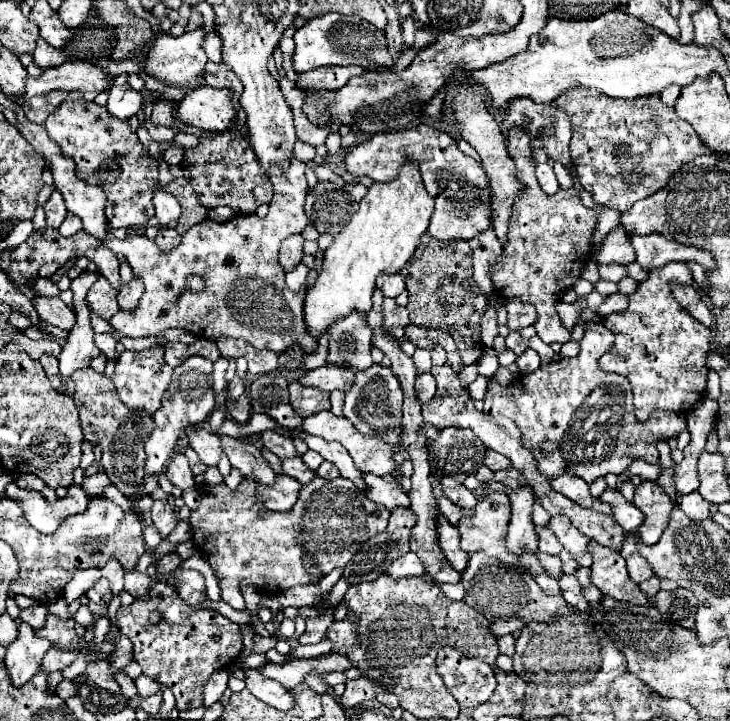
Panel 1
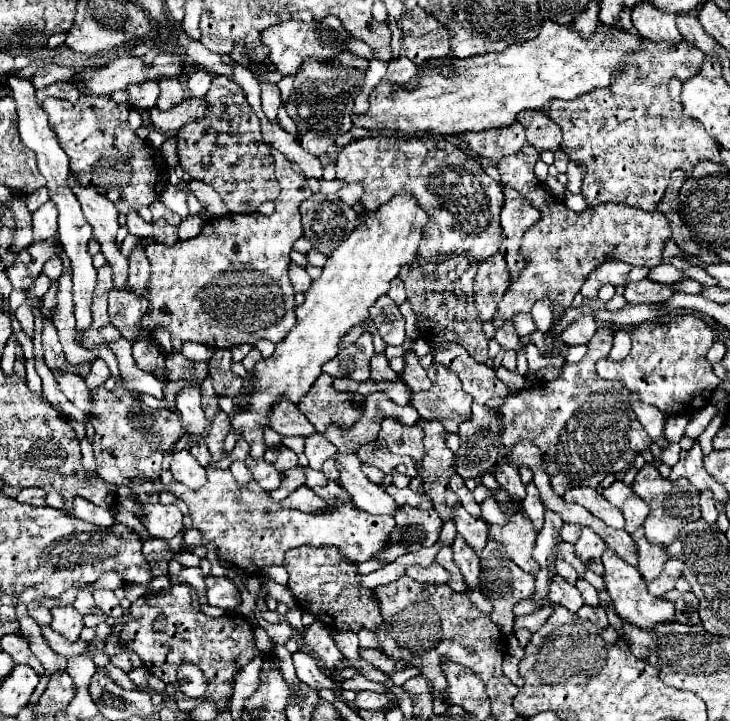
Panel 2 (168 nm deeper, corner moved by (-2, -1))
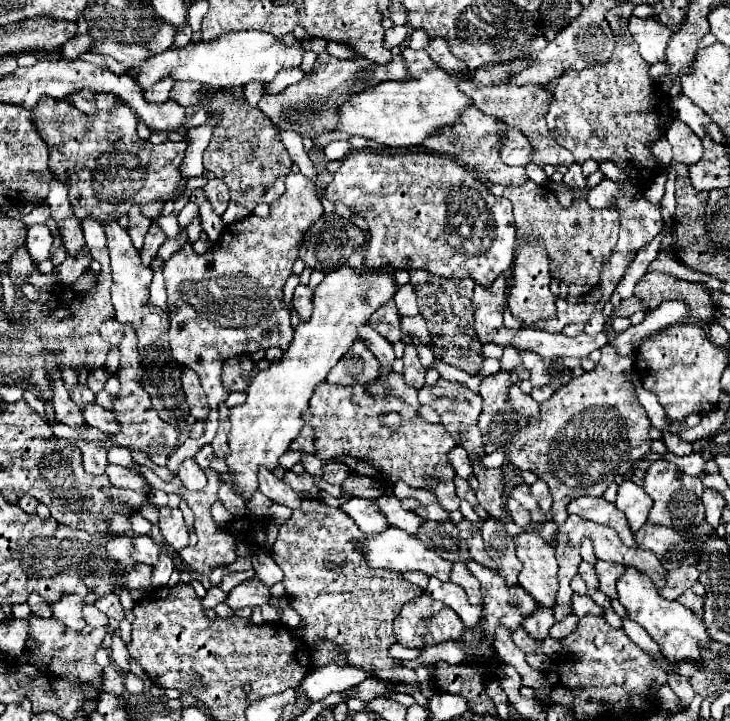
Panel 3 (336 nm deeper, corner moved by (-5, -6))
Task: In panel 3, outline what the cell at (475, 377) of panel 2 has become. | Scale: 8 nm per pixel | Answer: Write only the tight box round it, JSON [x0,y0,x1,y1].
[508,385,540,417]

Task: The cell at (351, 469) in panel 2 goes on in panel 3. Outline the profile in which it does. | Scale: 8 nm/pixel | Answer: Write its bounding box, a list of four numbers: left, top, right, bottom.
[370,495,424,535]

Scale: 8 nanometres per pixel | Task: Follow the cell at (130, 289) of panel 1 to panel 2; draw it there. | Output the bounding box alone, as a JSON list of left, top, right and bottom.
[129,246,149,296]

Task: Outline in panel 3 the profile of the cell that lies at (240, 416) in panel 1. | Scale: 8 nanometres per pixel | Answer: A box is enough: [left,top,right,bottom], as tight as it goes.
[222,355,252,391]

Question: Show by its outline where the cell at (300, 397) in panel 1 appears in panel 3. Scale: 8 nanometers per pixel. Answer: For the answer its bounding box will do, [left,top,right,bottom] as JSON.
[304,381,464,525]

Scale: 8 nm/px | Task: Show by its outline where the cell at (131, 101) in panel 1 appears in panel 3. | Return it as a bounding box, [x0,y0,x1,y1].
[144,79,174,103]

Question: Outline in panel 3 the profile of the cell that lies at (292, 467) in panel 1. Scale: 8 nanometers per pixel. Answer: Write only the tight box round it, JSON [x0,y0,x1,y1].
[340,499,388,535]

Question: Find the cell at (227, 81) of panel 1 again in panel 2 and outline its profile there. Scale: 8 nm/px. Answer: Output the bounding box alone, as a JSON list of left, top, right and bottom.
[177,76,279,214]

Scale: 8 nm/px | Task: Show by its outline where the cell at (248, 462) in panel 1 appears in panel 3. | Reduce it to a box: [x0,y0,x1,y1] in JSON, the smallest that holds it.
[258,469,300,509]

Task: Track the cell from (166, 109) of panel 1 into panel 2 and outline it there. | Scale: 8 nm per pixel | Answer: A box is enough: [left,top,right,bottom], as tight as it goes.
[157,78,185,110]

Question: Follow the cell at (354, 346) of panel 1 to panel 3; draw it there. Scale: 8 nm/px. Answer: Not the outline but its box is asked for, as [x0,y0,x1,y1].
[328,341,380,385]

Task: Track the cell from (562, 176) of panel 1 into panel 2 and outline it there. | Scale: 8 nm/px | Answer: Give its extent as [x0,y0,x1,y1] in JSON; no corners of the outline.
[567,162,585,194]

